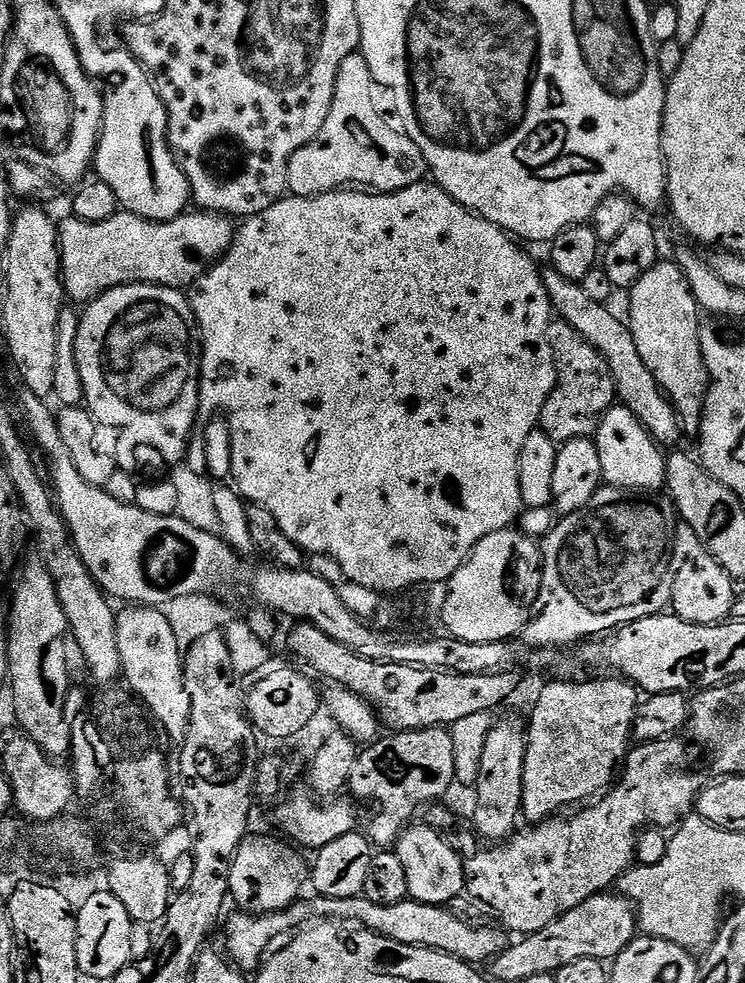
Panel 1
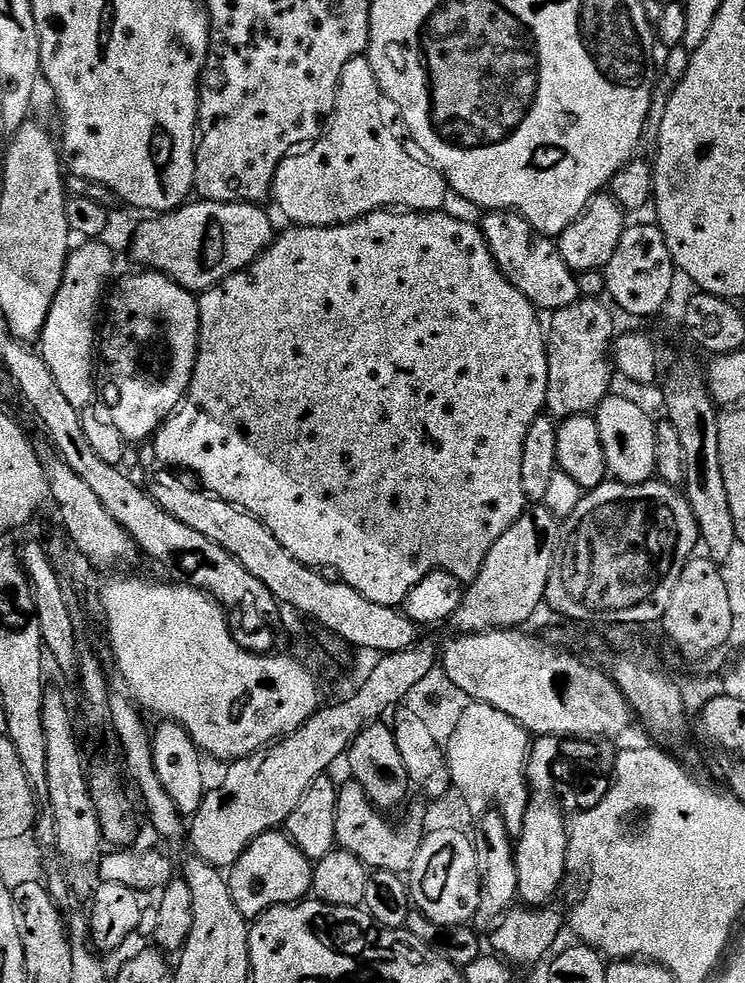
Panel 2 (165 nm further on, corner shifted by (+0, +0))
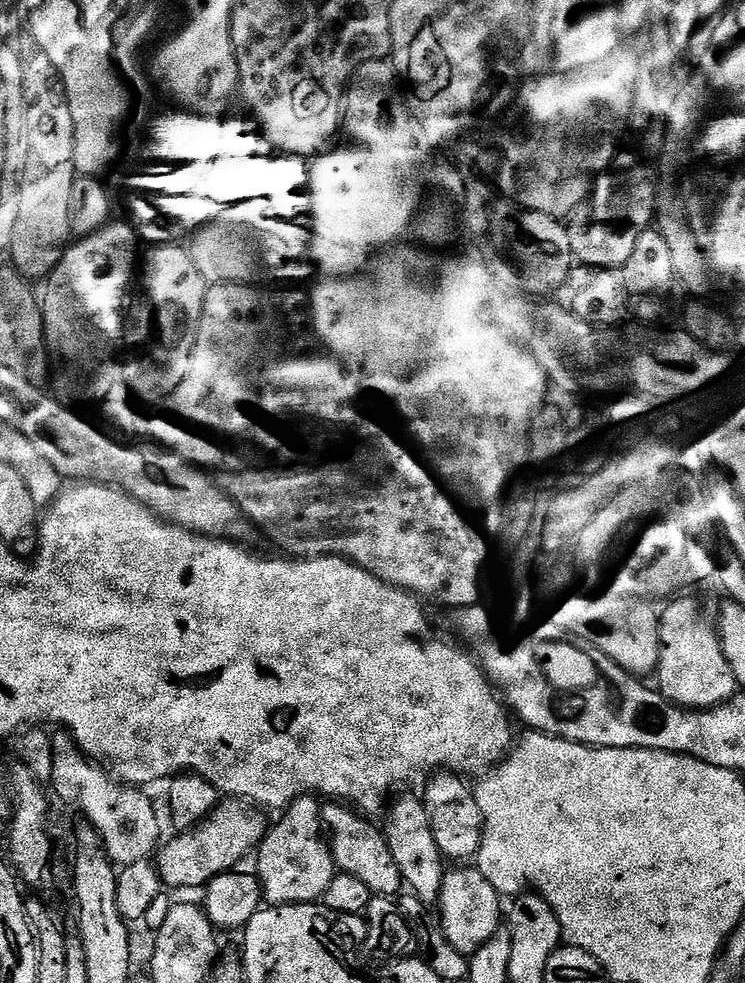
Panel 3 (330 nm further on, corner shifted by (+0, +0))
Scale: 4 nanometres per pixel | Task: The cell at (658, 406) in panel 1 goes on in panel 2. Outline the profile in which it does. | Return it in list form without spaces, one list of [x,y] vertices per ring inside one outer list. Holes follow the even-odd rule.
[[[489,211],[482,223],[482,231],[490,246],[490,254],[500,272],[537,310],[555,310],[570,306],[581,299],[576,281],[577,273],[562,258],[557,241],[537,232],[526,217],[518,212]]]

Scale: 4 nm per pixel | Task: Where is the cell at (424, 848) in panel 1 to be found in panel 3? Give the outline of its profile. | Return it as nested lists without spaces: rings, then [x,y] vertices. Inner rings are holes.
[[[452,866],[444,873],[442,890],[438,901],[438,919],[450,946],[462,955],[471,957],[487,940],[501,931],[502,897],[499,892],[482,878],[480,869],[475,866]]]

